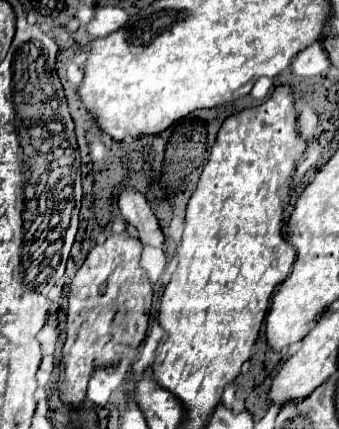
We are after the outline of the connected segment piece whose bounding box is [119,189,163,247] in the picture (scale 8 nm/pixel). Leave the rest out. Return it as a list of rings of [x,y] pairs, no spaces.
[[[133,189],[123,191],[119,197],[119,211],[125,221],[137,229],[141,243],[151,247],[163,247],[163,233],[159,229],[157,217],[141,193]]]

